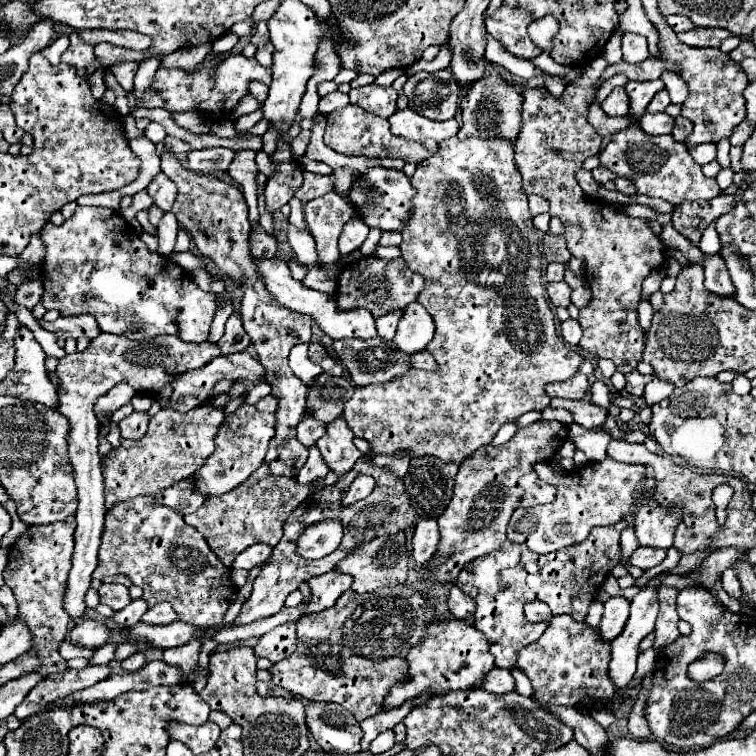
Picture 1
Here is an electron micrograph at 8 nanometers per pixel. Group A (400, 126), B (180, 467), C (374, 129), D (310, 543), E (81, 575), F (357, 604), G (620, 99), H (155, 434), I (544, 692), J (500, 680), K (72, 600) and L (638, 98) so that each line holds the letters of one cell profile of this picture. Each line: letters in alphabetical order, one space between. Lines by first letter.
A
B H
C
D
E K
F
G
I
J
L

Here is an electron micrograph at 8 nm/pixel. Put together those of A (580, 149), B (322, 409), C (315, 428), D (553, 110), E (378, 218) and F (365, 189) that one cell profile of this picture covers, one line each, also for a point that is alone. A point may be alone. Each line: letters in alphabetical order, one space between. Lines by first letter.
A D
B
C
E F

